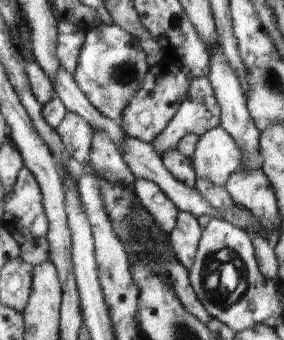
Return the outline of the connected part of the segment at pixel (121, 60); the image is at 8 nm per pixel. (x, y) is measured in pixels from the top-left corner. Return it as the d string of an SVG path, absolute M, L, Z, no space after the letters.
M100 24L88 31L79 57L77 70L73 74L75 82L103 116L120 120L125 106L137 94L150 68L139 40L117 25Z

